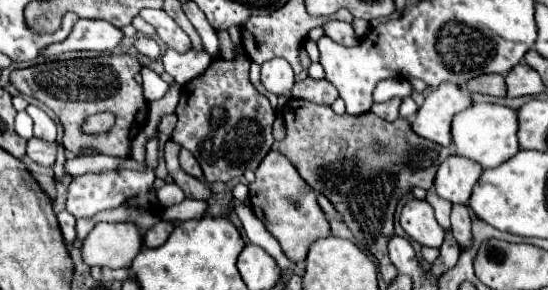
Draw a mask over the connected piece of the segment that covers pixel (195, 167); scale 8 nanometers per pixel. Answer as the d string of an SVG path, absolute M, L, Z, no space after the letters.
M181 149L181 153L179 153L179 163L181 163L181 169L183 169L185 173L189 173L189 175L193 175L193 177L197 177L197 179L203 179L201 167L199 167L199 163L195 161L195 157L193 157L189 151Z

